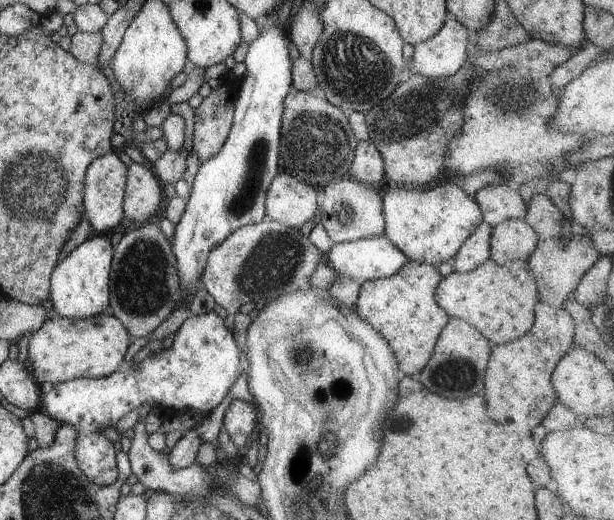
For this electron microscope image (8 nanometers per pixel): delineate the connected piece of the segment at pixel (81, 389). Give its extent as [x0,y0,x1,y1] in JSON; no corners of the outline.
[42,310,242,486]

